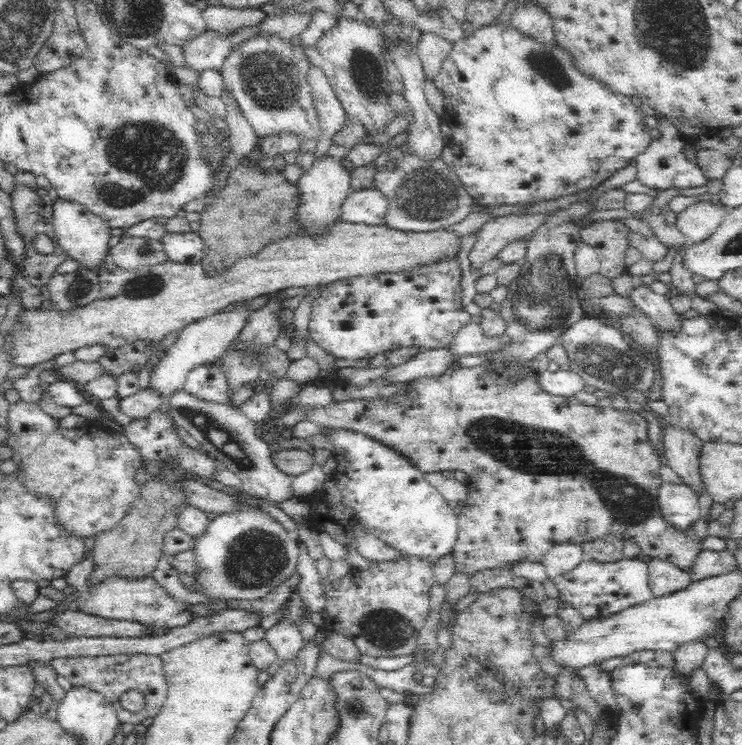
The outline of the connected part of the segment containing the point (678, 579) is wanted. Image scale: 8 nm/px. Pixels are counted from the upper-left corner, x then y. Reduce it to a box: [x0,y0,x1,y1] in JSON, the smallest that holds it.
[647,559,691,598]

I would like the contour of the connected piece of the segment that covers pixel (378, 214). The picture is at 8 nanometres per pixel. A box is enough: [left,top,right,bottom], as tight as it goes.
[339,188,389,226]

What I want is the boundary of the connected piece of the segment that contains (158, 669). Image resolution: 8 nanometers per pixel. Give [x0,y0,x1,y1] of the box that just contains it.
[50,655,167,724]

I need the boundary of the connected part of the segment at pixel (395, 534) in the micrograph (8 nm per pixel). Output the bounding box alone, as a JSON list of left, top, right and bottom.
[325,428,457,565]

